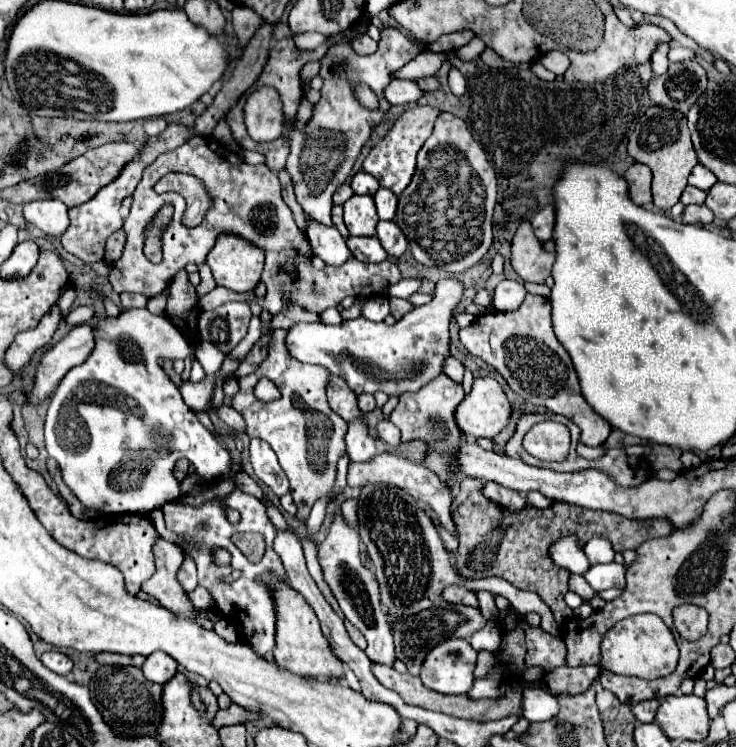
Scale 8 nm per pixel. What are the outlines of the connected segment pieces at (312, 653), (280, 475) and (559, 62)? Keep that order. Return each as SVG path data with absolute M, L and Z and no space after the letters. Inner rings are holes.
M274 580L270 582L276 594L276 614L278 614L278 626L276 626L276 648L274 648L274 658L280 668L290 670L292 674L298 676L312 676L312 678L344 678L342 662L332 654L332 648L328 646L316 614L312 614L312 608L296 590L292 590L288 584Z
M250 440L250 462L254 466L254 474L276 492L276 496L284 496L288 492L288 478L278 464L274 450L264 440Z
M552 50L552 52L548 52L548 54L544 54L540 58L540 64L555 75L563 75L570 66L570 60L568 60L568 56L564 52Z

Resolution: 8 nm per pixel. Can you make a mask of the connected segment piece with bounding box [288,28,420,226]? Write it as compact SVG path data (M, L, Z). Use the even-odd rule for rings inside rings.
M396 28L382 30L382 40L378 42L378 50L370 56L358 56L350 44L342 43L330 47L326 56L322 58L320 76L324 78L322 86L322 98L314 106L314 116L304 128L304 132L298 132L296 126L290 132L290 156L288 156L288 174L294 182L294 192L298 204L304 208L304 212L324 224L332 226L330 210L332 210L332 194L340 184L344 184L346 176L352 170L352 164L356 156L360 154L364 142L368 140L372 126L376 126L390 104L384 100L382 90L390 84L390 72L402 68L410 60L414 60L420 54L418 46L400 34ZM366 84L376 96L378 96L378 108L370 110L358 102L354 96L354 86Z

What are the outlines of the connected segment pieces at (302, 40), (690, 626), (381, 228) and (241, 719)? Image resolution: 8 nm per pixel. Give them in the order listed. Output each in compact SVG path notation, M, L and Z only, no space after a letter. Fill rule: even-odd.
M308 32L308 34L298 34L294 36L294 42L300 50L314 50L318 48L320 44L328 42L328 36L324 34L316 34L316 32Z
M682 604L674 610L674 624L676 624L678 632L682 634L682 638L698 640L706 632L708 612L704 612L704 608L700 608L700 606Z
M380 220L378 222L378 240L380 244L384 246L384 250L396 258L400 258L404 252L406 252L406 236L402 234L402 230L394 224L394 222L384 222Z
M232 704L226 710L218 710L218 714L214 716L214 726L222 728L222 726L228 726L228 724L244 724L248 720L252 720L252 714L246 712L244 708L240 708L240 706Z

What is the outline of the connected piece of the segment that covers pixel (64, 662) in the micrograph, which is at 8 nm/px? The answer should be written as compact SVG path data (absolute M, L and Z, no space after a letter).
M58 650L44 652L44 654L40 656L40 660L42 660L42 664L44 664L46 668L50 668L50 670L56 672L56 674L68 674L68 672L72 670L72 658L66 656L66 654L62 654L62 652L58 652Z

